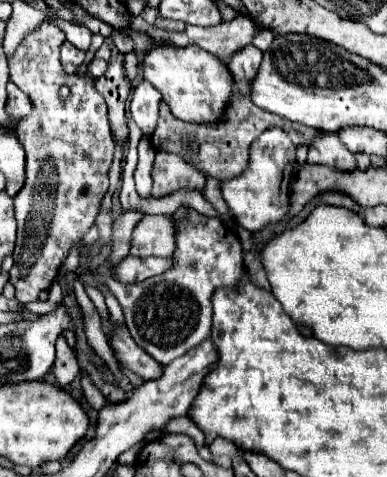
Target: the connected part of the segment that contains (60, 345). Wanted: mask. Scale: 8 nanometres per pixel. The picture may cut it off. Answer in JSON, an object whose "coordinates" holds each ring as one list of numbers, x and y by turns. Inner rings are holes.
{"coordinates":[[60,336,60,340,56,342,56,366,52,368,52,372,56,376,56,384,62,388,74,382,74,378,80,374,80,370,64,370,64,336]]}

